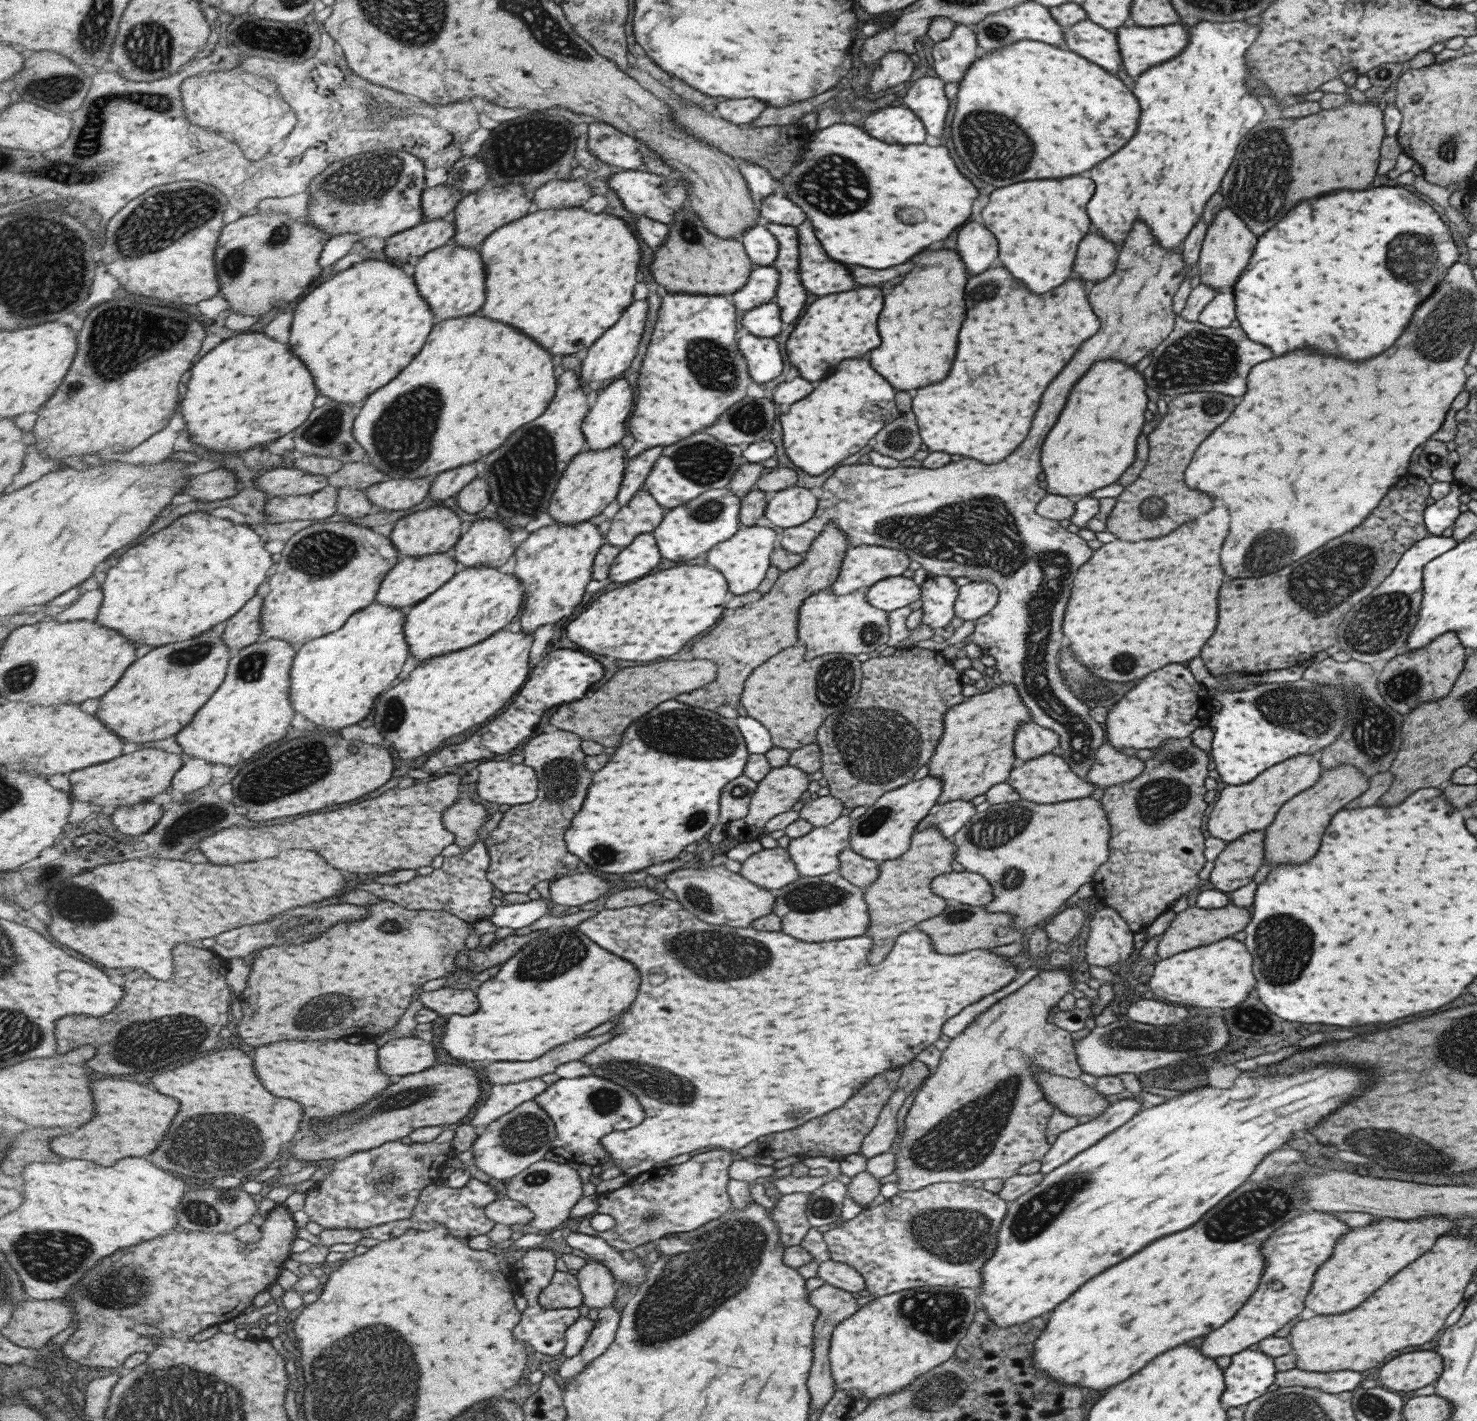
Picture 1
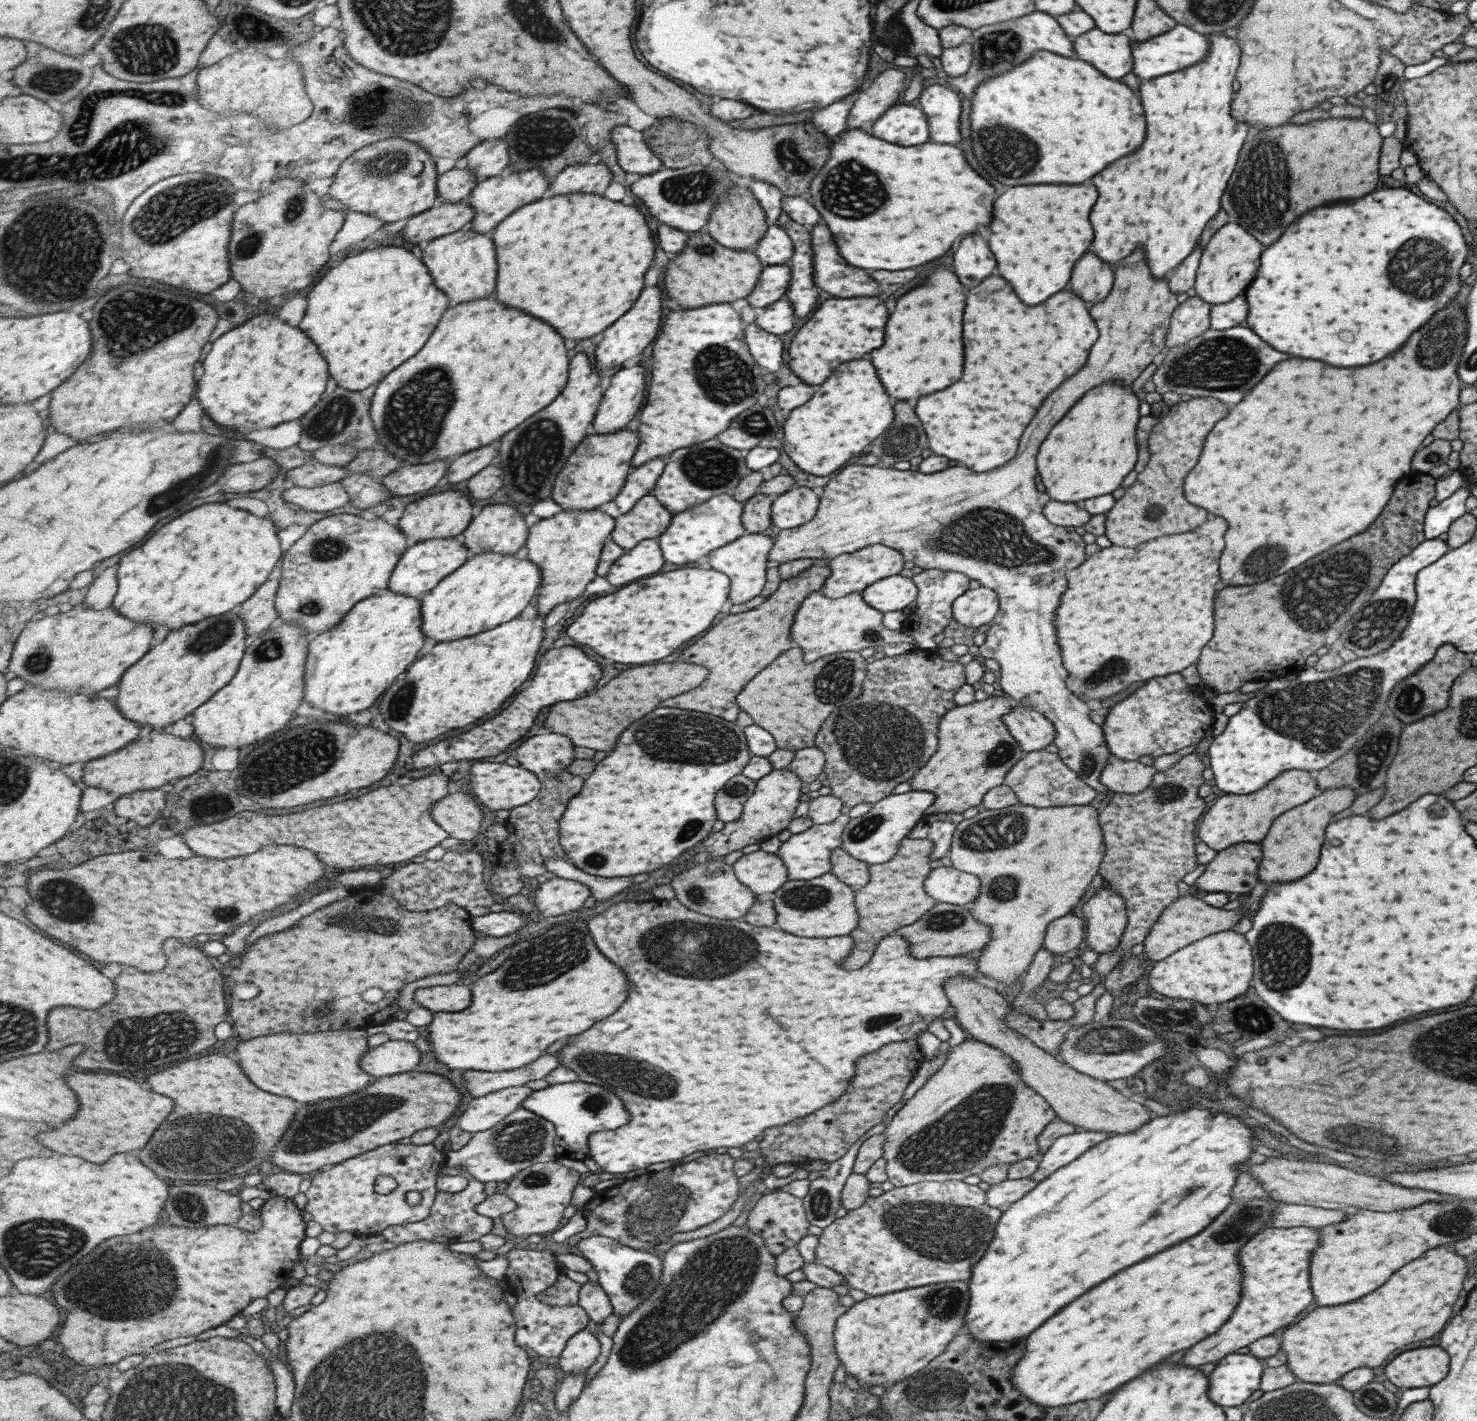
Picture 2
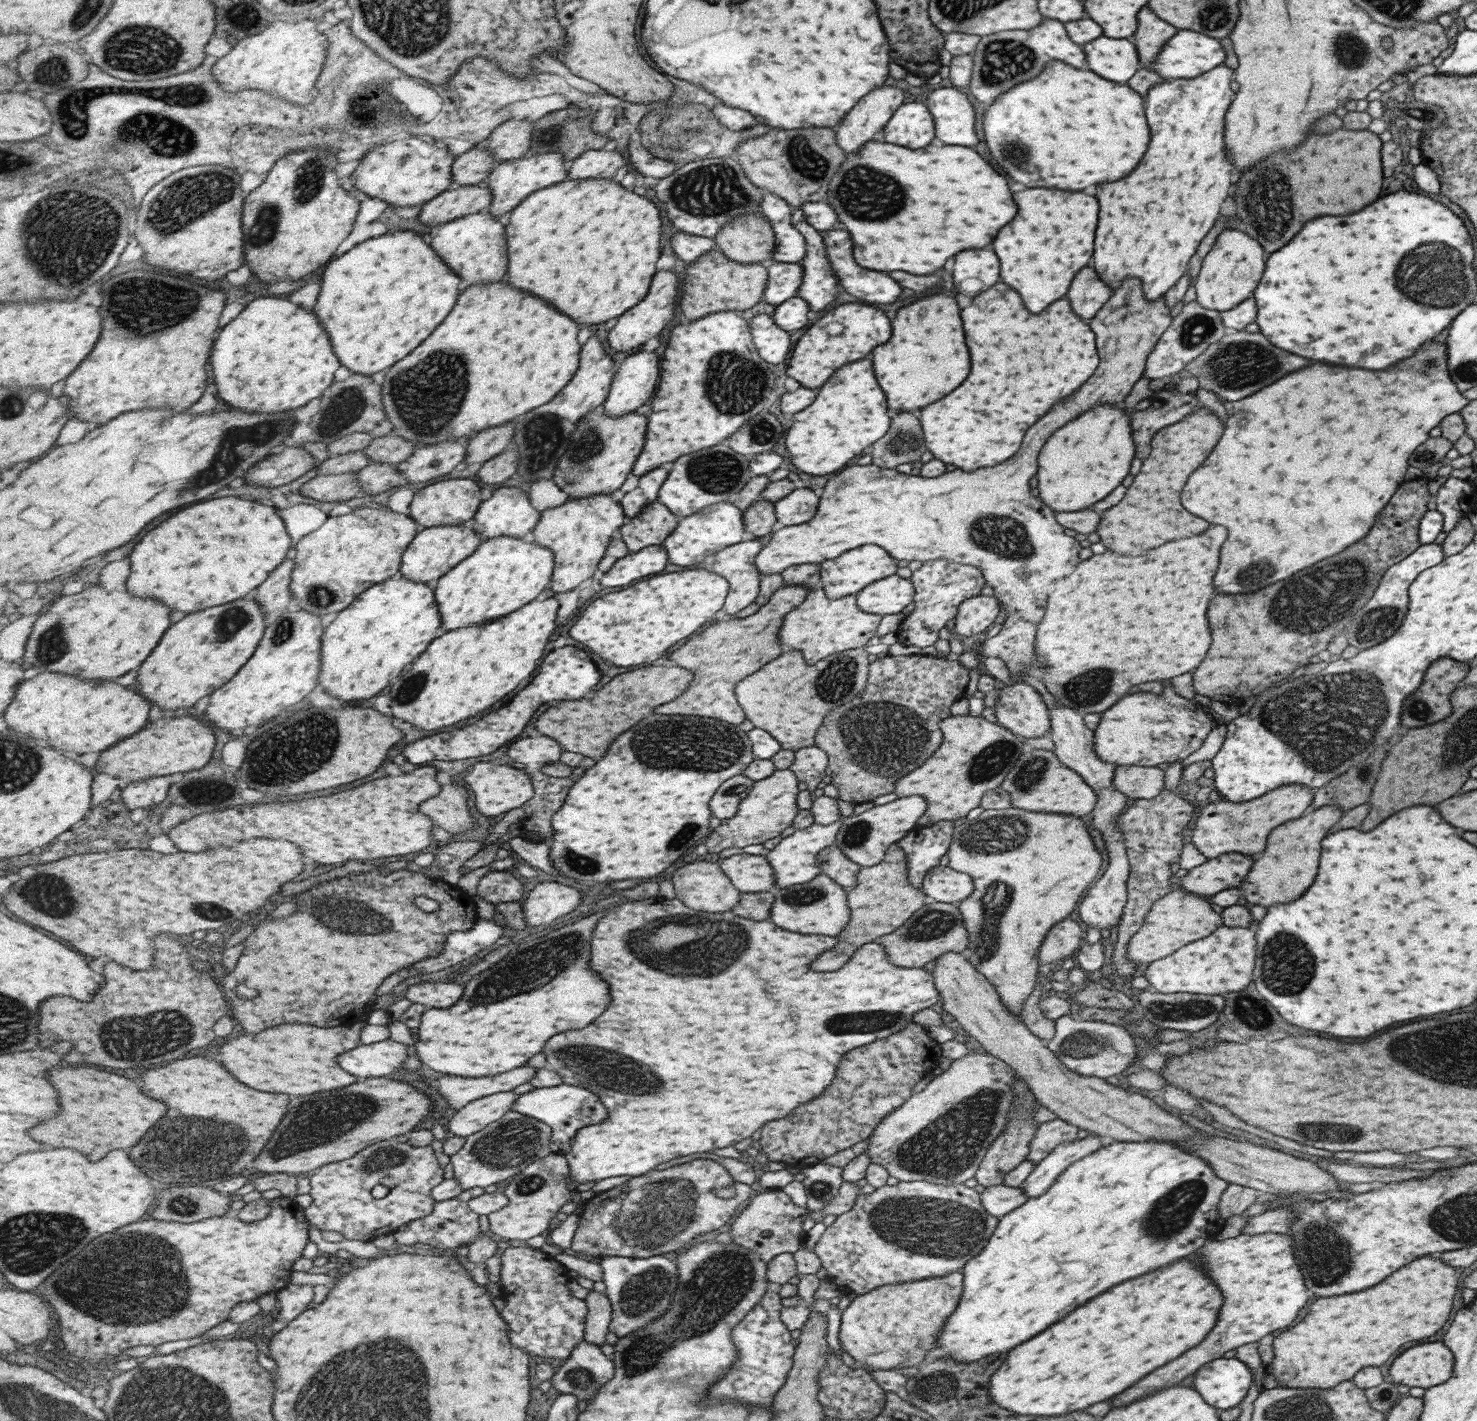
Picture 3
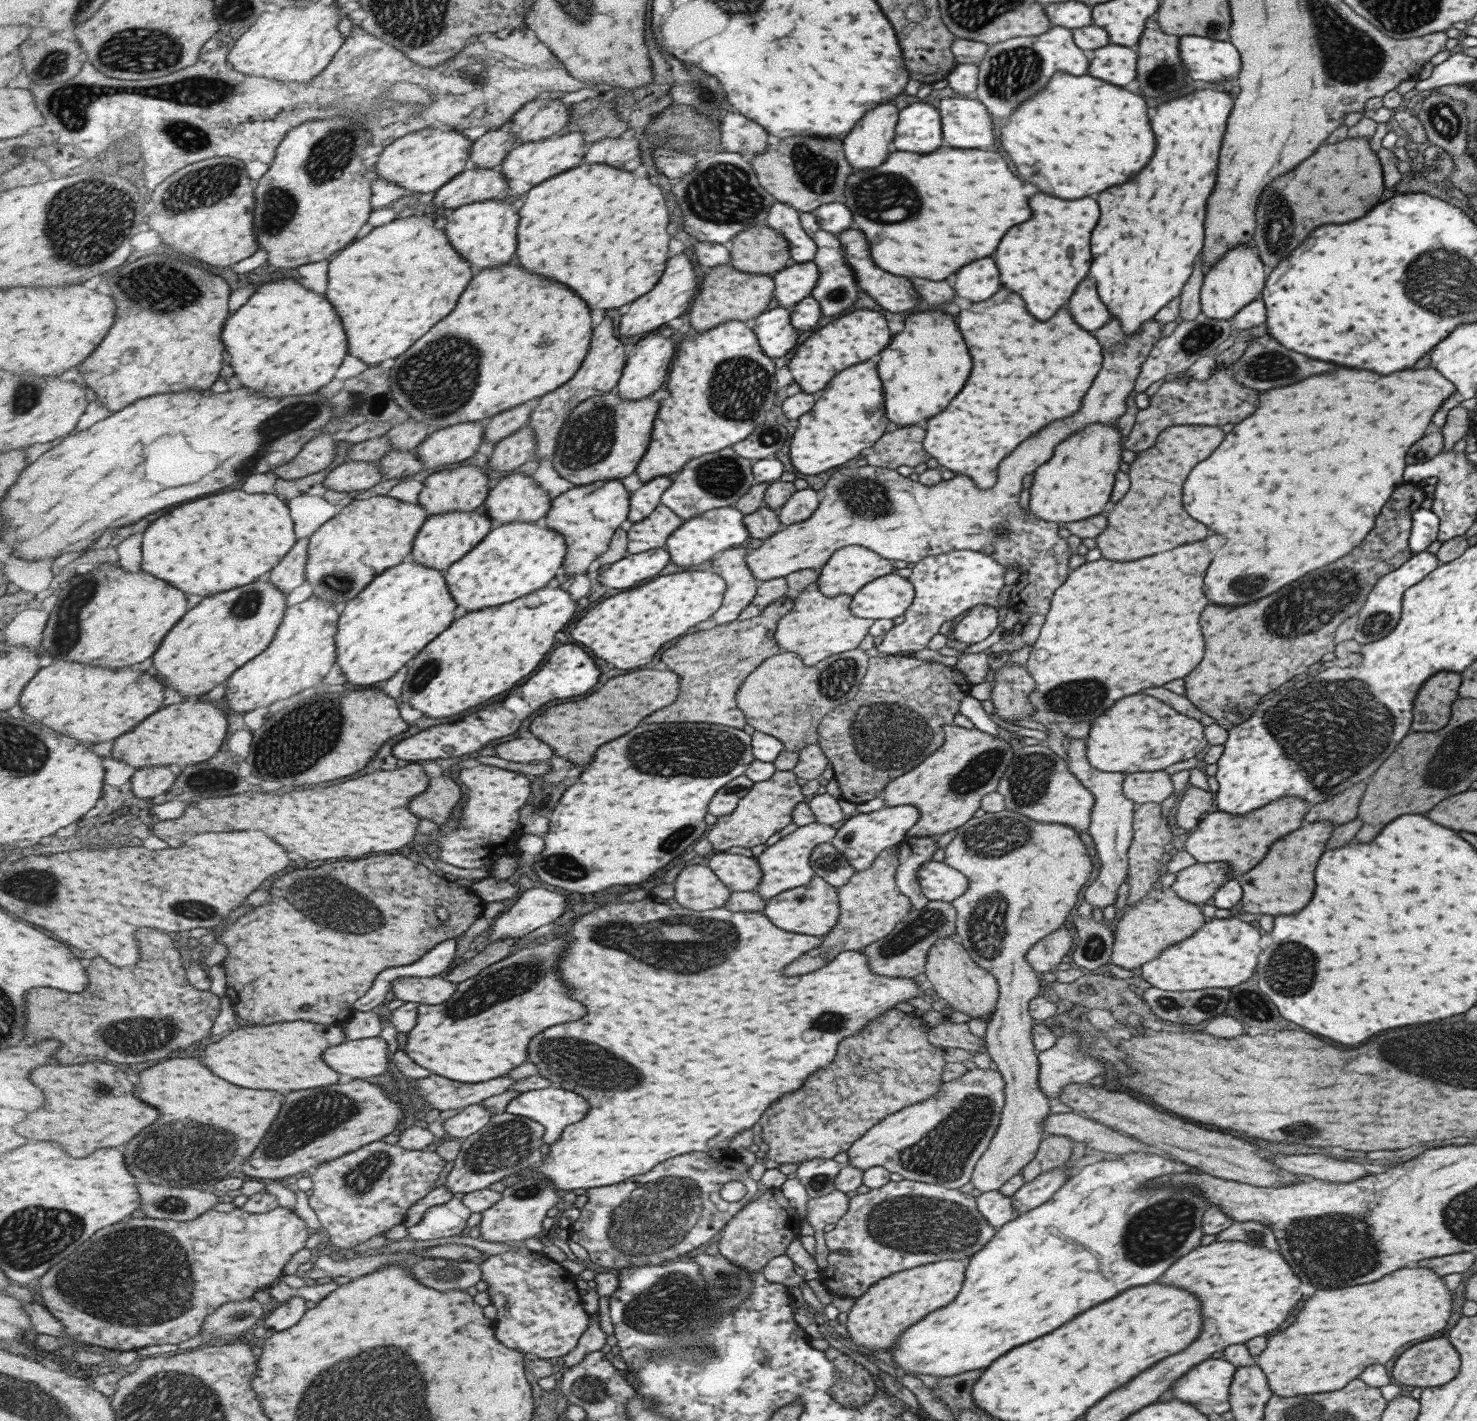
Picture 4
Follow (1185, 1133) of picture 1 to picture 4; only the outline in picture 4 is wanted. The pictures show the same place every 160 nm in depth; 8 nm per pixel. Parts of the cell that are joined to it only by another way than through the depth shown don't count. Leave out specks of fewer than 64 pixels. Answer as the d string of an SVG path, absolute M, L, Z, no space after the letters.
M1123 1154L1115 1156L1113 1160L1099 1160L1093 1164L1087 1163L1086 1166L1081 1168L1079 1174L1068 1177L1066 1181L1051 1195L1048 1201L1042 1202L1039 1206L1018 1214L1013 1220L1002 1224L995 1232L994 1236L983 1245L981 1250L968 1257L966 1267L964 1268L963 1282L961 1283L960 1290L955 1296L955 1300L949 1303L945 1308L935 1310L933 1314L923 1317L921 1321L917 1321L915 1325L906 1328L898 1337L894 1344L891 1344L889 1352L892 1360L904 1370L905 1374L930 1374L934 1377L948 1377L961 1374L965 1370L975 1370L975 1368L985 1368L989 1366L995 1358L999 1358L1001 1354L1005 1354L1009 1348L1015 1348L1019 1344L1031 1342L1051 1330L1055 1330L1057 1326L1069 1322L1073 1316L1085 1312L1089 1306L1095 1306L1099 1302L1105 1302L1109 1298L1113 1298L1115 1294L1123 1292L1129 1286L1143 1286L1149 1284L1153 1280L1157 1280L1179 1256L1187 1254L1189 1250L1199 1246L1199 1238L1201 1238L1201 1216L1207 1210L1207 1202L1201 1198L1201 1194L1197 1190L1189 1190L1189 1188L1147 1188L1147 1182L1163 1176L1163 1174L1175 1174L1175 1172L1197 1172L1195 1168L1177 1164L1169 1158L1163 1156L1153 1156L1153 1154Z

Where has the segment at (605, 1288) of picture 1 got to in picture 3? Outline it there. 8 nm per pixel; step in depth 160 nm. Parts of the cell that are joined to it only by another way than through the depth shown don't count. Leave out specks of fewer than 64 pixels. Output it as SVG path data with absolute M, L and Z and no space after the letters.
M592 1290L586 1299L588 1303L588 1322L585 1341L603 1346L607 1342L605 1334L610 1331L613 1308L606 1294Z

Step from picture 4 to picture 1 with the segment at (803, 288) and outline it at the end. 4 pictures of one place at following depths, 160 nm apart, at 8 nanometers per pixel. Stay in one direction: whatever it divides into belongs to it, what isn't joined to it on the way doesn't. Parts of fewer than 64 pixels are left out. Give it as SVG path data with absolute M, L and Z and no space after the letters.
M772 265L757 267L751 270L751 276L740 291L732 294L736 308L748 311L756 306L772 301L779 275Z

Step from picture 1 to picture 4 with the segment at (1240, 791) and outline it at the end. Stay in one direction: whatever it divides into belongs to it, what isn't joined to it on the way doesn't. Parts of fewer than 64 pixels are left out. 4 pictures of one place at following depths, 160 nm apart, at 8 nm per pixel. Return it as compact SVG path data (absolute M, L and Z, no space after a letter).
M1285 796L1285 798L1268 802L1267 806L1261 806L1257 810L1239 814L1239 816L1214 811L1194 826L1181 846L1197 863L1226 862L1235 874L1247 872L1265 856L1272 842L1301 826L1303 816L1308 809L1306 800Z

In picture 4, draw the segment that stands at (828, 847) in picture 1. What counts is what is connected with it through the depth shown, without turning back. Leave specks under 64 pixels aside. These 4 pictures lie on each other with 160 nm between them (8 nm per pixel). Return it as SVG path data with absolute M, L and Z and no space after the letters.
M813 822L806 826L799 826L791 834L781 837L773 846L766 847L756 858L757 866L760 866L761 876L765 880L765 882L760 882L755 889L762 900L768 901L780 892L805 886L814 876L813 870L809 867L809 857L813 848L822 843L830 843L836 829L837 826Z

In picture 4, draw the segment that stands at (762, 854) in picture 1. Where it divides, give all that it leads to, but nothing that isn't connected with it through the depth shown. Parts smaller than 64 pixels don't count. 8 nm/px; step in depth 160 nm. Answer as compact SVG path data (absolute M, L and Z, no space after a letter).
M718 852L708 862L708 866L716 872L732 891L747 892L757 888L761 878L760 866L756 858Z

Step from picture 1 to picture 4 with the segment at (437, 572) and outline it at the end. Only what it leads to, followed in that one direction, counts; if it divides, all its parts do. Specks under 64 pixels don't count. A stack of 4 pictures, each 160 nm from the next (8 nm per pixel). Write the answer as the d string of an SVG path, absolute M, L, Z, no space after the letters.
M483 509L471 512L444 512L429 517L414 542L410 559L427 568L446 571L467 556L493 530L490 515Z

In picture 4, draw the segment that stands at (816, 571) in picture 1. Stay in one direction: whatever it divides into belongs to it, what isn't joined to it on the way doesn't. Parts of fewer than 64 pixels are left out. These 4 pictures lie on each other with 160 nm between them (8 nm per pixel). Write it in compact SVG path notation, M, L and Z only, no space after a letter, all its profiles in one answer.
M791 595L779 598L751 619L737 619L726 625L685 636L677 646L663 654L663 662L681 674L681 698L647 718L647 722L704 722L737 727L743 730L747 718L737 708L737 690L745 682L745 676L757 668L765 658L779 652L773 640L777 621L793 607Z

